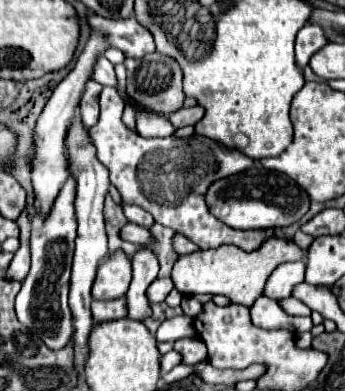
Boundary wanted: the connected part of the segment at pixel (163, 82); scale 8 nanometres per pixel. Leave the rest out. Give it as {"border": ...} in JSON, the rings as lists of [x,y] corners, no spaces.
{"border":[[[152,52],[144,58],[126,58],[124,66],[128,70],[126,90],[128,90],[128,96],[132,96],[136,102],[140,102],[142,106],[152,108],[154,112],[160,112],[160,114],[172,114],[172,112],[182,108],[186,96],[184,96],[184,90],[182,90],[180,66],[174,58]]]}

